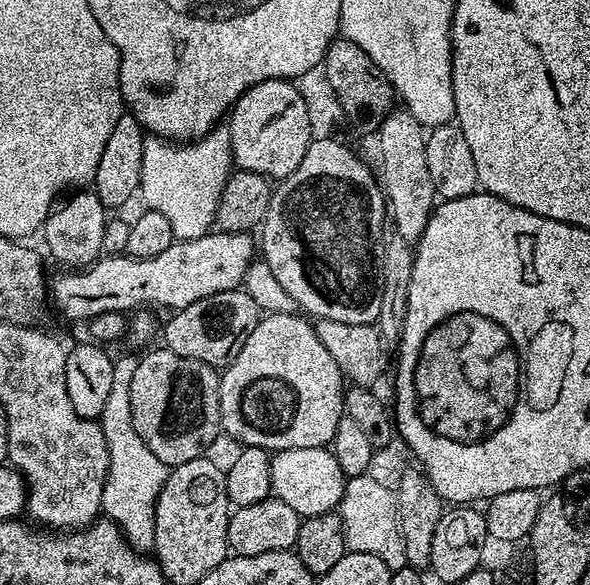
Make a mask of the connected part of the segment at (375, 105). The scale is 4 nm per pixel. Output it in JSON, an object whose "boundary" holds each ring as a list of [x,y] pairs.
{"boundary":[[[338,36],[330,42],[326,50],[322,69],[332,90],[335,91],[345,121],[348,120],[362,130],[372,132],[379,129],[383,120],[394,108],[396,92],[372,58],[358,44]]]}

